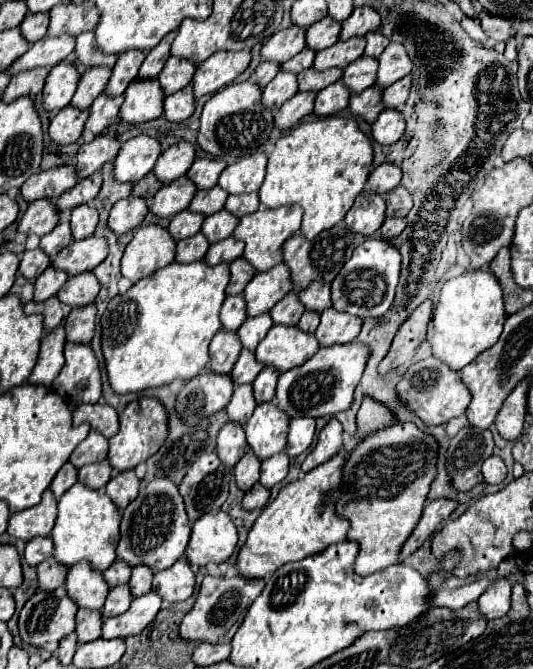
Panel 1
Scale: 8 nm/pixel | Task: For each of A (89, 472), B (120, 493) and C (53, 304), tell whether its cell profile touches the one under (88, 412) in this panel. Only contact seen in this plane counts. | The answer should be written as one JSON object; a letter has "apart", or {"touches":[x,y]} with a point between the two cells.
{"A":"apart","B":"apart","C":"apart"}

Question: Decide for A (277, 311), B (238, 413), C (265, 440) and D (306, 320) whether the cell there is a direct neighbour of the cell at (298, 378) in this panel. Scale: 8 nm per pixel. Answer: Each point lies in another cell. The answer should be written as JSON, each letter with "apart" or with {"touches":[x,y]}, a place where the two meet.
{"A":"apart","B":"apart","C":{"touches":[281,409]},"D":"apart"}

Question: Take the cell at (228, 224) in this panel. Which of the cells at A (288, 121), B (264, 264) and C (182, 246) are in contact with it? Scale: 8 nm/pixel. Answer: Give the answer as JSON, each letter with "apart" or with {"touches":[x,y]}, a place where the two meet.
{"A":"apart","B":{"touches":[235,227]},"C":{"touches":[205,237]}}

